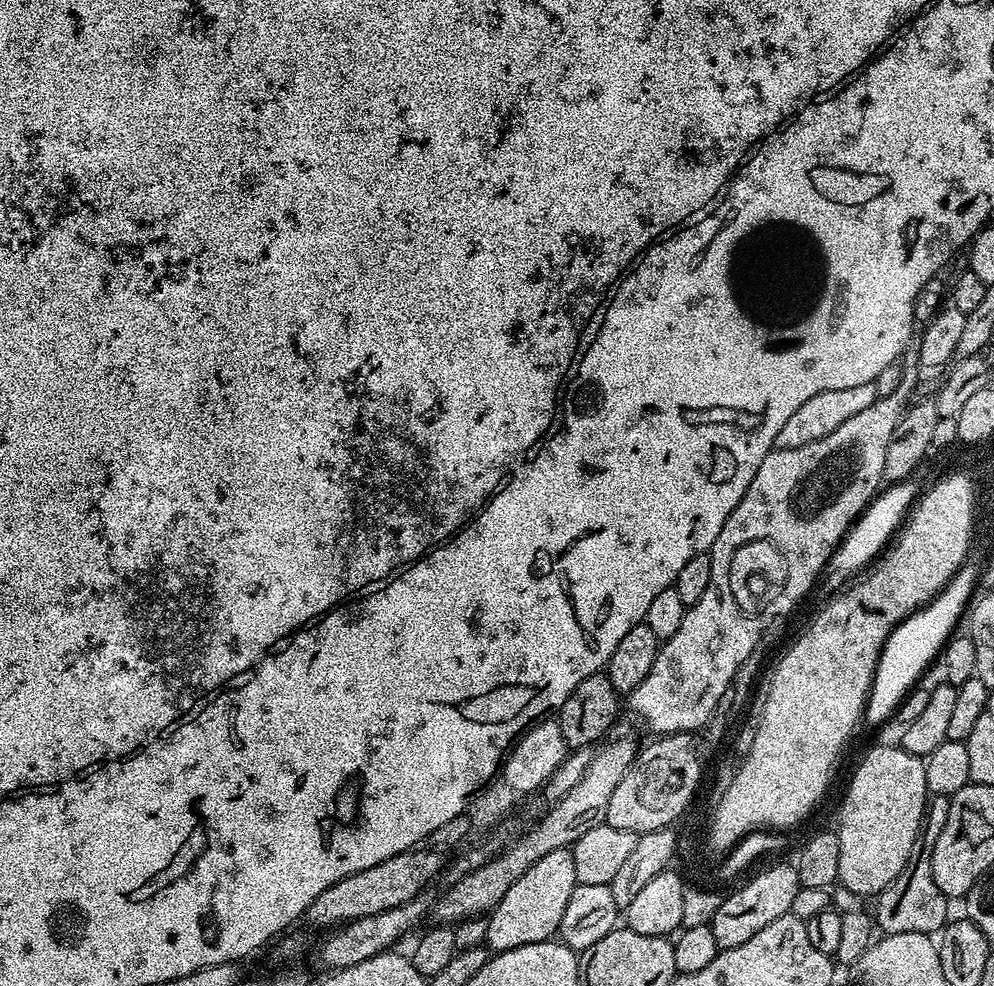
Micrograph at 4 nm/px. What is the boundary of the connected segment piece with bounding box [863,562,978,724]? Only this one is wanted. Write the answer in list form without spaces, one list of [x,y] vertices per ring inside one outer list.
[[[972,562],[961,564],[960,569],[953,574],[952,579],[936,599],[925,604],[913,616],[908,616],[892,631],[890,638],[884,643],[880,660],[876,664],[876,677],[872,680],[863,714],[865,721],[869,720],[872,724],[882,723],[891,712],[893,715],[899,709],[904,697],[917,687],[919,680],[916,679],[923,674],[924,667],[939,657],[944,645],[957,631],[956,623],[962,620],[977,591],[976,576],[978,580],[978,568],[976,572]]]

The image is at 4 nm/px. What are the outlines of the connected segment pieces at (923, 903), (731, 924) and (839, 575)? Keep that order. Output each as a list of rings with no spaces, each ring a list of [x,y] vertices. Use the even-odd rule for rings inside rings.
[[[932,796],[929,799],[924,813],[924,822],[920,825],[920,833],[914,842],[914,850],[910,850],[910,858],[902,874],[898,874],[898,878],[894,878],[894,882],[890,882],[890,886],[886,886],[884,891],[879,893],[875,901],[877,904],[876,912],[874,911],[874,924],[881,933],[890,936],[907,932],[936,934],[949,923],[948,904],[950,900],[942,894],[942,890],[938,890],[938,882],[932,869],[934,842],[938,834],[942,834],[942,826],[946,826],[948,801],[947,796]]]
[[[795,863],[772,864],[769,868],[762,869],[757,876],[750,877],[737,892],[727,893],[723,897],[721,906],[711,921],[714,942],[718,942],[721,950],[742,946],[742,942],[754,938],[754,934],[758,934],[758,930],[770,926],[770,922],[774,922],[774,918],[789,915],[794,896],[798,894],[800,888]]]
[[[913,479],[900,481],[897,484],[885,487],[865,508],[859,519],[850,527],[847,535],[840,541],[839,547],[828,560],[823,575],[823,584],[826,589],[839,591],[854,572],[869,564],[887,547],[893,536],[899,531],[909,508],[919,497],[920,489]]]

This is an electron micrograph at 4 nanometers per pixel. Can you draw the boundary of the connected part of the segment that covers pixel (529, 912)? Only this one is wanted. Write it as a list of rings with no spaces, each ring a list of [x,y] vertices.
[[[571,847],[550,850],[546,858],[538,858],[538,862],[534,862],[534,866],[530,866],[530,870],[526,870],[526,874],[522,874],[522,878],[518,878],[518,882],[514,882],[510,890],[506,890],[502,902],[498,902],[498,906],[493,908],[487,917],[488,929],[485,934],[487,947],[493,953],[498,953],[553,939],[559,933],[562,913],[566,911],[566,902],[570,902],[570,894],[574,894],[577,883]]]

